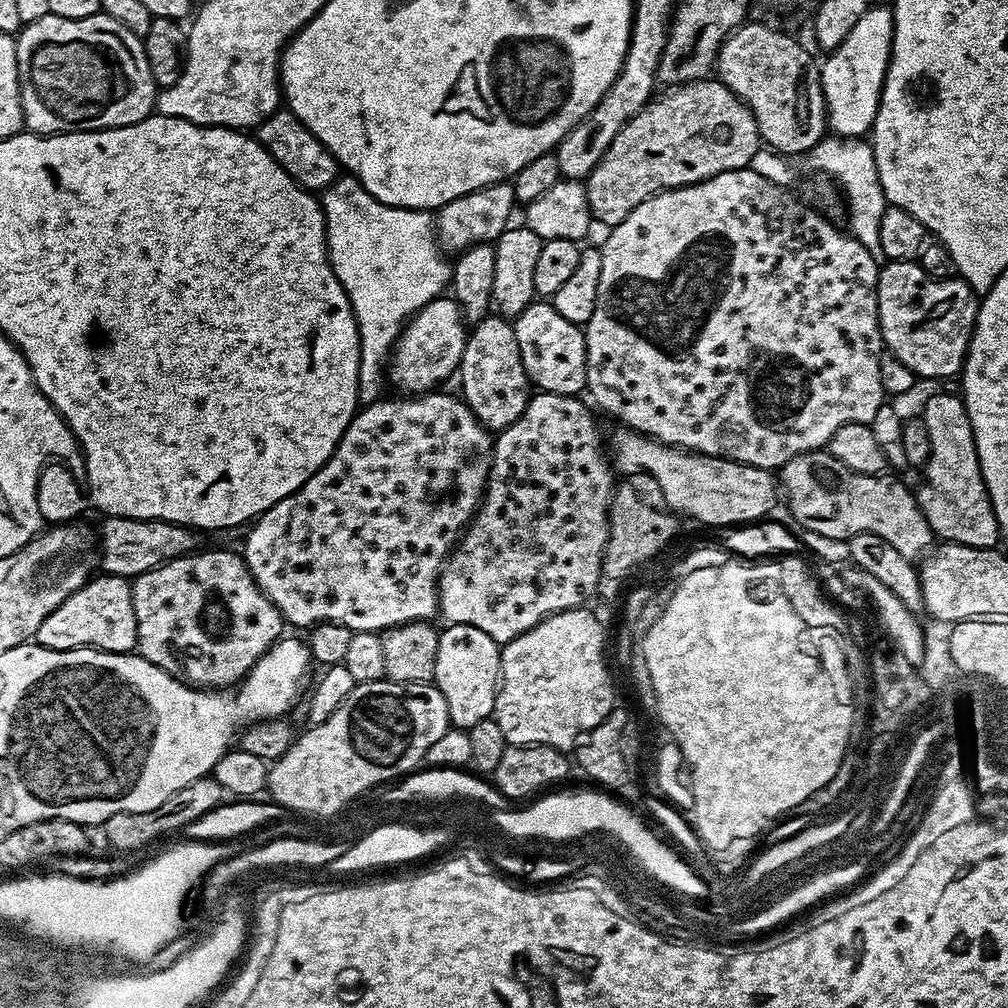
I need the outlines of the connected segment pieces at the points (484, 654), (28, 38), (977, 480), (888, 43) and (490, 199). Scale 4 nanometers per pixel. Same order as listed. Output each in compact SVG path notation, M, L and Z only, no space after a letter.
M448 624L445 632L438 635L438 650L434 658L434 674L432 680L436 688L446 700L448 723L451 727L467 730L474 726L474 722L489 719L496 711L496 690L500 682L500 650L501 645L496 643L490 634L482 634L474 626L465 624Z
M97 14L90 18L58 18L46 15L24 24L15 37L20 58L20 101L24 128L42 136L59 132L93 132L99 128L121 128L153 115L158 89L146 62L144 42L122 22Z
M936 392L924 404L922 427L929 440L929 456L922 467L924 481L915 485L916 504L926 522L932 527L933 537L949 544L974 546L975 548L994 548L1000 540L1000 527L988 497L988 491L982 478L982 470L976 453L974 434L970 426L970 418L964 409L963 399L959 395L951 396L948 392Z
M869 7L862 13L854 30L846 36L846 42L834 51L827 53L825 64L819 65L820 85L824 91L824 100L828 104L828 128L836 131L840 138L860 138L871 129L876 111L880 105L880 90L884 85L884 69L888 66L888 55L892 50L892 10L891 7Z
M501 182L489 188L479 188L465 196L455 196L448 204L440 205L434 216L436 243L445 253L461 254L475 244L492 244L509 227L516 195L512 184Z

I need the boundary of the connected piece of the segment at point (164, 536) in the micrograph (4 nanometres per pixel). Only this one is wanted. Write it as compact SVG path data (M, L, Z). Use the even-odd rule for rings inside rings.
M109 516L98 532L98 564L107 575L135 578L159 564L190 556L197 551L197 533L186 524L171 524L165 520L135 520L125 516Z

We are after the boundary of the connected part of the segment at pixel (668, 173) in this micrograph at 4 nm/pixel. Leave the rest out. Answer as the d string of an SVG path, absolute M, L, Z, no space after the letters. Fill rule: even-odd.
M719 78L672 86L658 96L645 104L637 116L628 120L618 138L614 138L614 142L610 144L604 160L587 176L586 187L593 221L600 223L601 220L605 226L622 222L622 218L626 218L626 214L630 214L636 204L641 204L644 197L653 192L663 192L665 188L680 188L683 184L697 184L699 180L705 180L716 172L747 168L753 163L756 151L762 148L754 114Z

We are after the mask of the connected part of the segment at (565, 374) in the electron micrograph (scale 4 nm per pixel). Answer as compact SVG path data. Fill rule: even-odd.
M533 302L521 316L515 317L514 327L518 338L518 350L522 354L522 366L529 381L537 384L540 392L553 392L559 396L579 397L580 391L588 388L588 363L586 362L586 342L584 328L574 322L566 322L548 302Z

